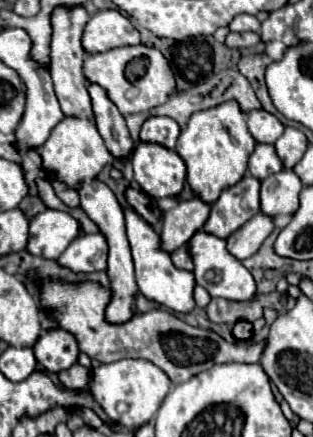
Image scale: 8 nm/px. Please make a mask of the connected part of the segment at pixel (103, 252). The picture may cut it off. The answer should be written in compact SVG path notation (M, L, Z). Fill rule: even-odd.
M101 232L81 234L59 256L59 264L67 266L75 272L105 270L107 268L107 252L109 252L109 246L105 242L105 234L101 234Z

